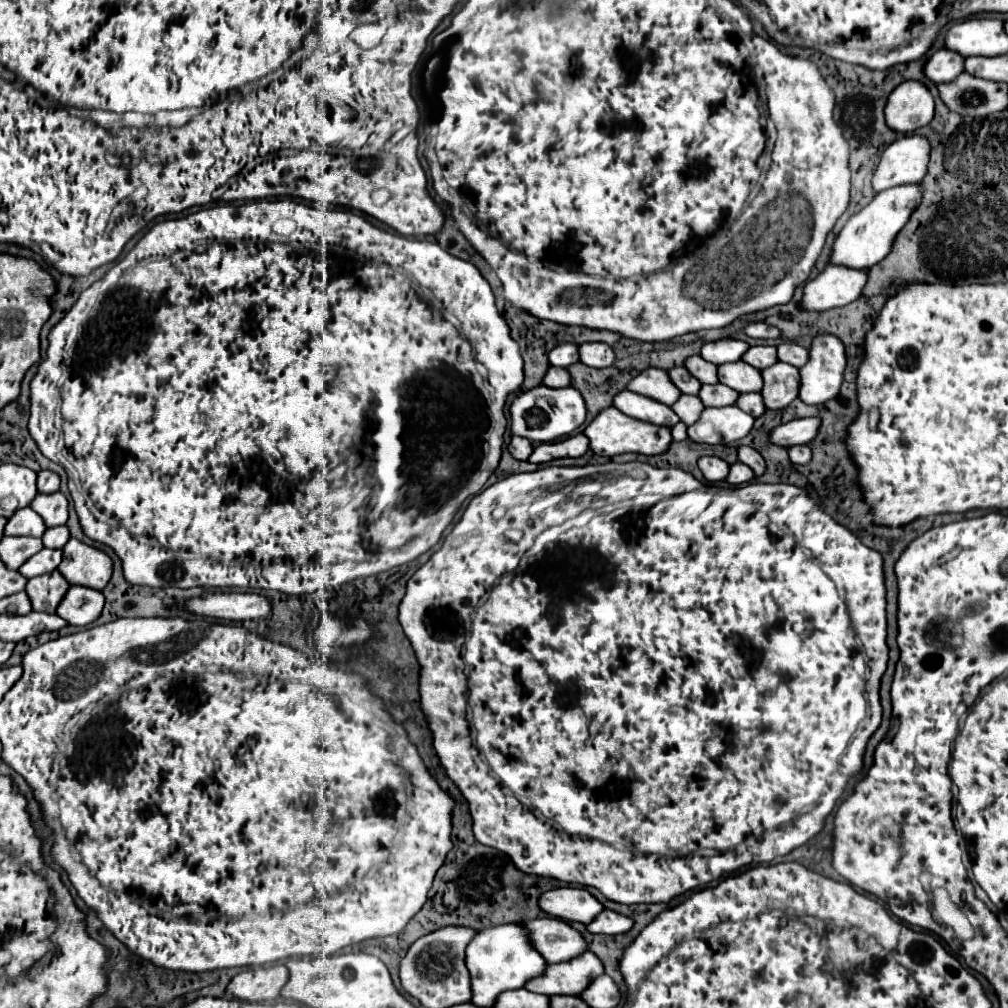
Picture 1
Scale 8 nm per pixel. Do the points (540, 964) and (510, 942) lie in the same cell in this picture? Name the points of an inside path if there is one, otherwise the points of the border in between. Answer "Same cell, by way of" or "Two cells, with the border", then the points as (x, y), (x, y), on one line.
Same cell, by way of (539, 964)

